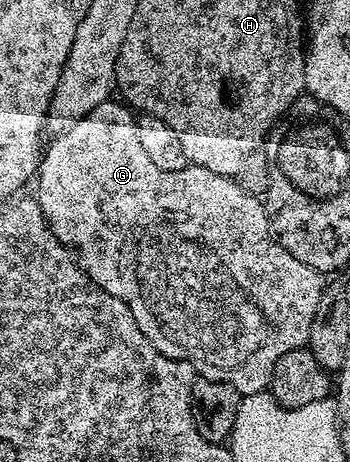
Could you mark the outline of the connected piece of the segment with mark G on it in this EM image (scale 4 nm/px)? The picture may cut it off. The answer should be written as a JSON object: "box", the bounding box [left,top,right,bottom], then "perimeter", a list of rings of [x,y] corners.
{"box":[37,100,324,396],"perimeter":[[[108,100],[97,104],[93,112],[74,119],[66,127],[64,134],[50,139],[44,149],[37,171],[39,194],[37,201],[41,212],[45,216],[48,228],[57,236],[62,246],[72,251],[79,263],[79,267],[96,282],[101,289],[109,292],[121,304],[133,312],[133,320],[137,320],[137,328],[145,332],[145,336],[165,356],[182,358],[184,362],[193,364],[196,375],[209,380],[231,382],[237,388],[240,396],[262,394],[271,385],[273,368],[277,368],[277,360],[285,356],[285,352],[302,350],[309,340],[309,332],[313,328],[315,319],[320,317],[323,302],[324,275],[318,270],[309,268],[309,264],[301,264],[275,239],[271,230],[271,219],[266,205],[256,195],[245,192],[234,177],[209,172],[209,168],[188,165],[177,172],[165,172],[157,168],[153,160],[149,160],[145,148],[141,148],[141,134],[136,119],[131,118],[132,111],[122,101]]]}

